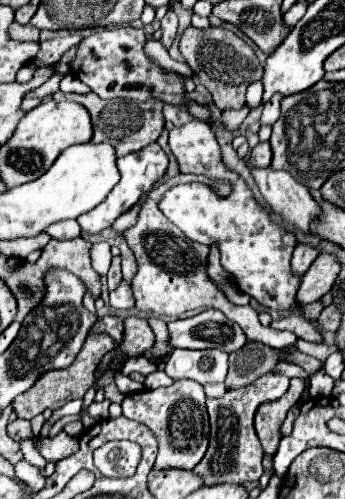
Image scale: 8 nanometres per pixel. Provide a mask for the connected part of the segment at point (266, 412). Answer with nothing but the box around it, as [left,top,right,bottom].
[255,378,305,456]

